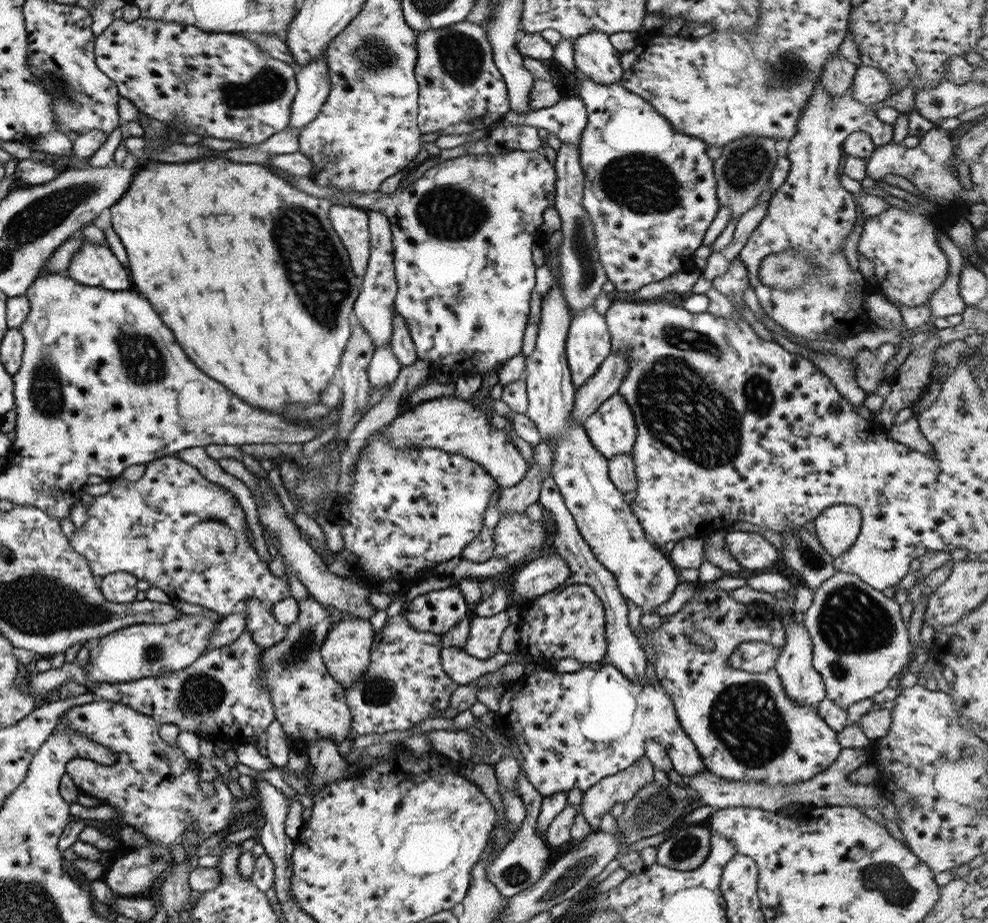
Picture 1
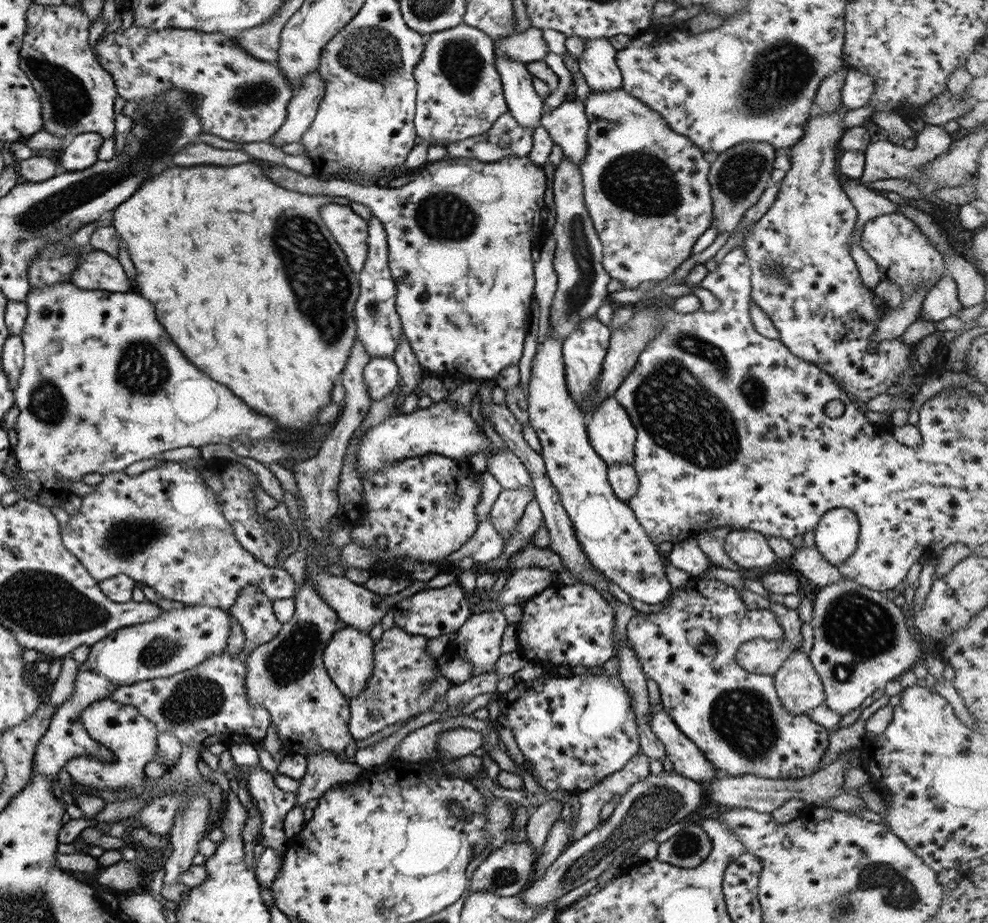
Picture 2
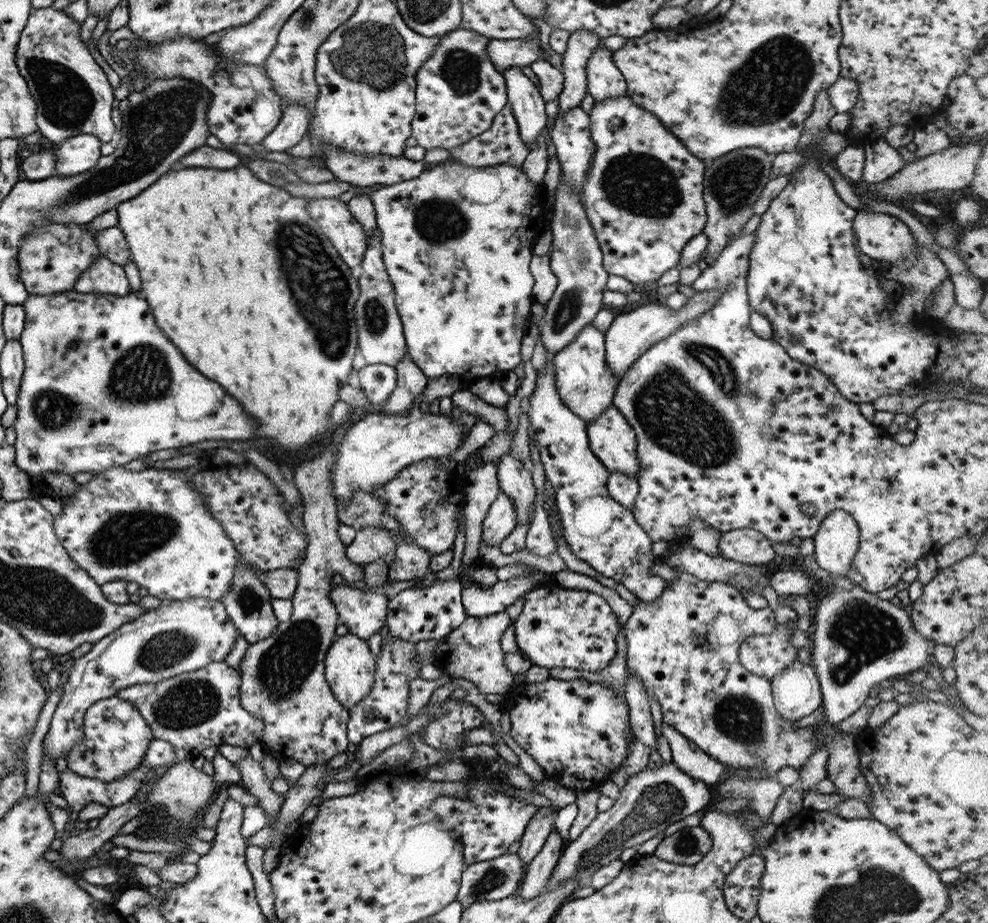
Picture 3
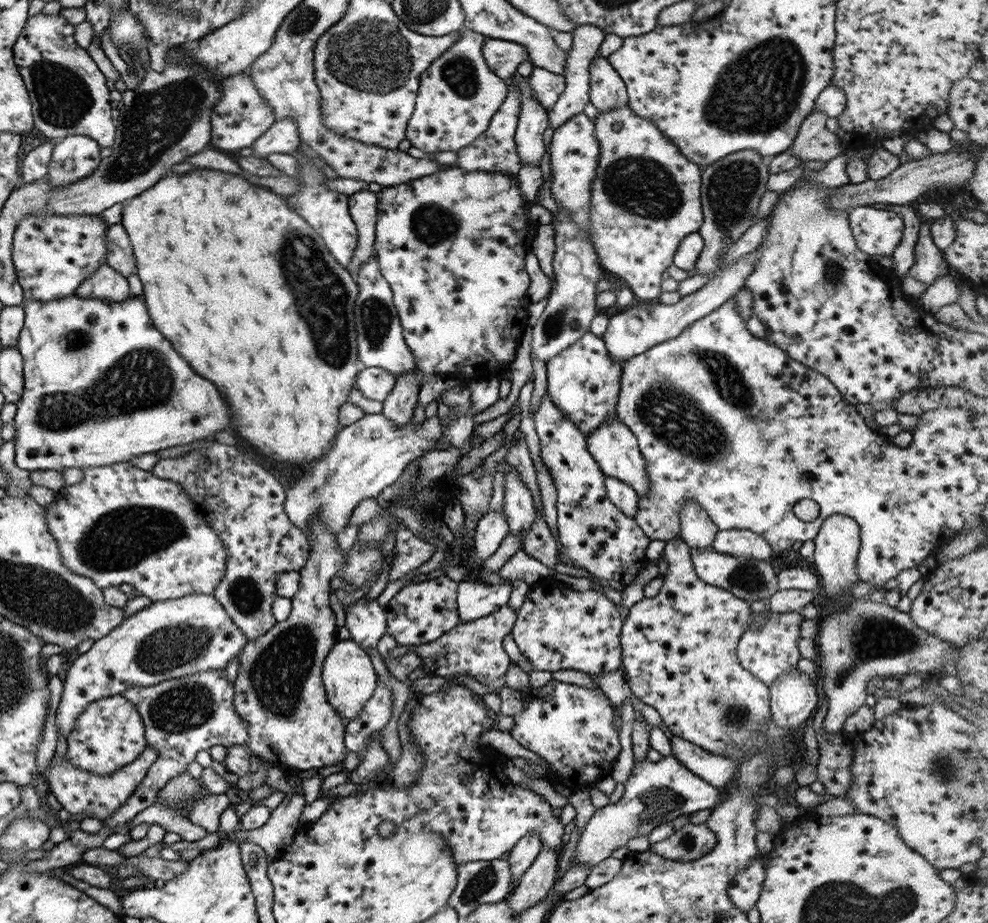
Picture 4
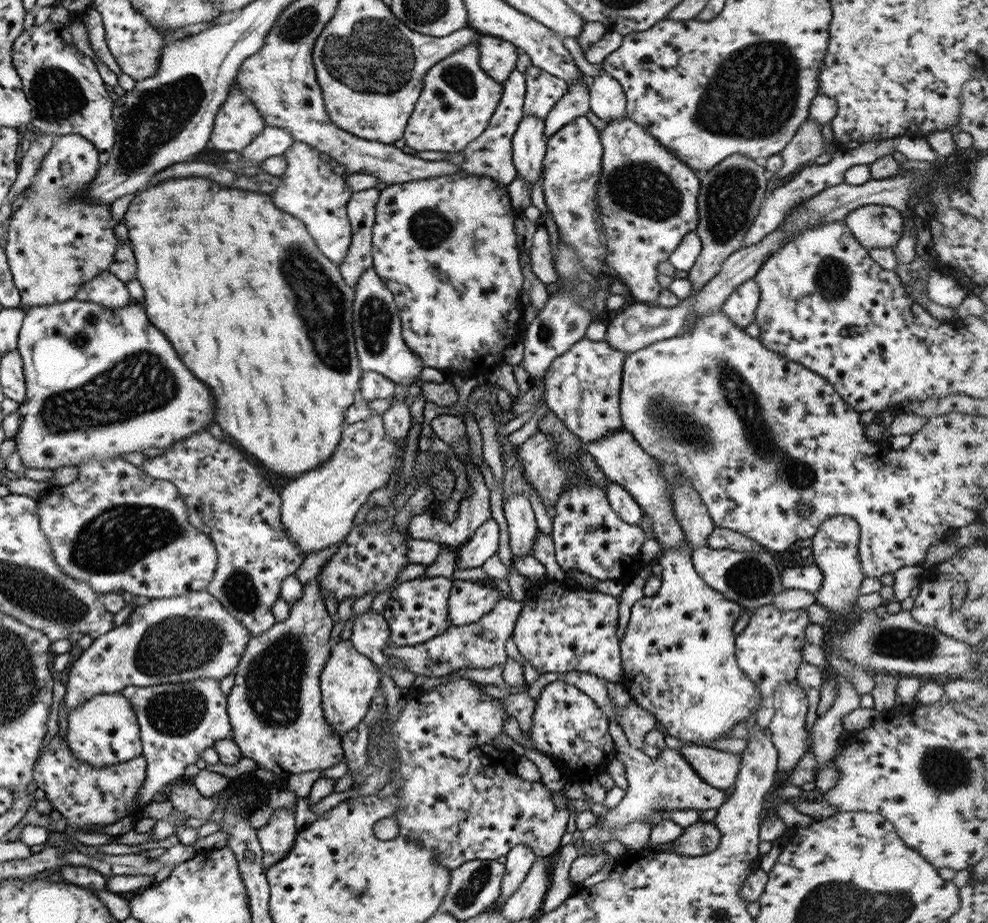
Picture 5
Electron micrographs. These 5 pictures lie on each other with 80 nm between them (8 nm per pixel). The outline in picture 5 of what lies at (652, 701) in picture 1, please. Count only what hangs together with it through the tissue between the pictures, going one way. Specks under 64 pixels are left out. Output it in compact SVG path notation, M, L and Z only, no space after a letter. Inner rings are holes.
M560 678L540 690L530 722L524 736L533 743L535 751L552 759L567 783L581 784L598 772L606 772L605 765L615 760L613 740L608 734L608 718L604 712L584 692L572 684L565 684ZM683 744L677 750L709 787L729 792L734 786L740 768L740 755L695 744Z

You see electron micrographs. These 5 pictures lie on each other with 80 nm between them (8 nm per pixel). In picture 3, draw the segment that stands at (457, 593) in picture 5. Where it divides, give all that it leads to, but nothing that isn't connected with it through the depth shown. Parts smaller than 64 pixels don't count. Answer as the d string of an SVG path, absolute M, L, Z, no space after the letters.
M521 575L506 581L496 581L490 587L463 585L461 602L466 616L483 617L504 611L517 598L548 579L541 575Z

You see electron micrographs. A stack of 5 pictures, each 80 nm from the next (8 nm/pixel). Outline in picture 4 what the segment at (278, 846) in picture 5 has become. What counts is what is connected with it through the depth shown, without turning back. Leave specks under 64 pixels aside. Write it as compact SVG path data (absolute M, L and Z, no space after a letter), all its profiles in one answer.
M301 789L287 792L285 799L276 808L271 809L265 824L247 832L237 831L235 838L260 846L266 858L275 861L280 852L292 843L293 835L300 828L299 815L305 806Z

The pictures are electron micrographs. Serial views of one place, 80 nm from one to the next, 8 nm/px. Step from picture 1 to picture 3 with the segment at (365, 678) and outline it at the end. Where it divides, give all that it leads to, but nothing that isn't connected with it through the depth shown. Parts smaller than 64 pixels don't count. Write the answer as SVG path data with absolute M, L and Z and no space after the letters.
M398 636L391 637L391 640L380 646L374 664L373 684L369 692L348 710L346 736L347 742L351 744L359 745L365 737L392 728L405 716L409 682L418 678L420 665L412 661L416 655L414 643L401 640Z

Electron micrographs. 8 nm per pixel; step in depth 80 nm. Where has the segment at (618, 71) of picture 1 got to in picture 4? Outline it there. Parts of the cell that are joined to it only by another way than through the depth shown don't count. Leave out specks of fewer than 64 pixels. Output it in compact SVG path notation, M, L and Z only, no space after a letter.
M594 57L588 66L588 101L598 112L627 104L626 86L605 57Z

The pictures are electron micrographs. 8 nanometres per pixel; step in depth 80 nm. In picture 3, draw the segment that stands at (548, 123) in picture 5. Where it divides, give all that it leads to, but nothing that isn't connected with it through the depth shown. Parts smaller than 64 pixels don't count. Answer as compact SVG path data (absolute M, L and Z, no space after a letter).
M575 30L568 36L564 53L561 55L564 81L558 96L558 113L579 107L579 102L586 92L584 66L588 56L601 42L597 35L588 30Z

